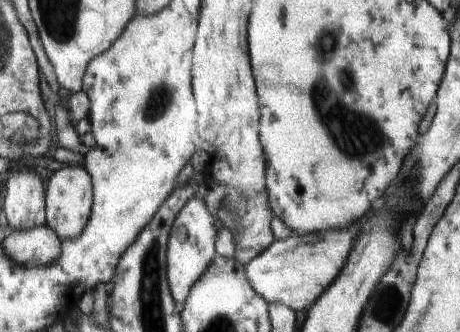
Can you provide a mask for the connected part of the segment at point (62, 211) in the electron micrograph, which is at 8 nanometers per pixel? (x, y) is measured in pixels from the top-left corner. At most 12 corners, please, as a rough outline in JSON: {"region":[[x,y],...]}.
{"region":[[84,165],[58,166],[47,221],[64,240],[87,229],[95,179]]}

